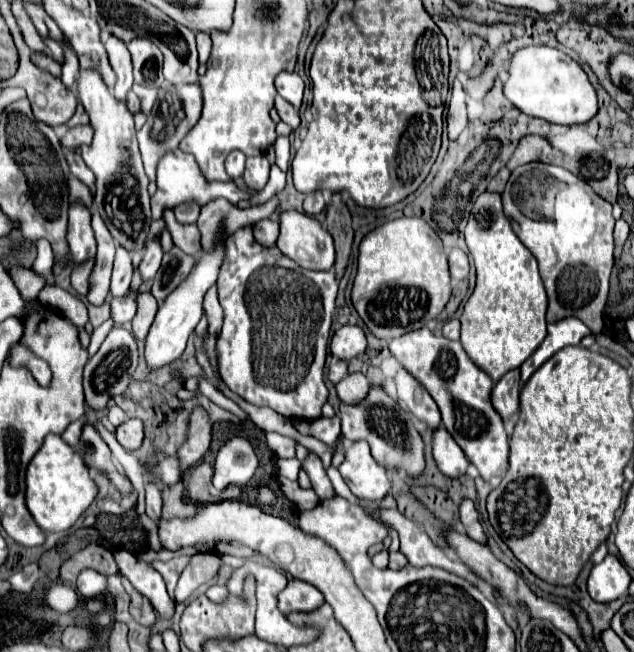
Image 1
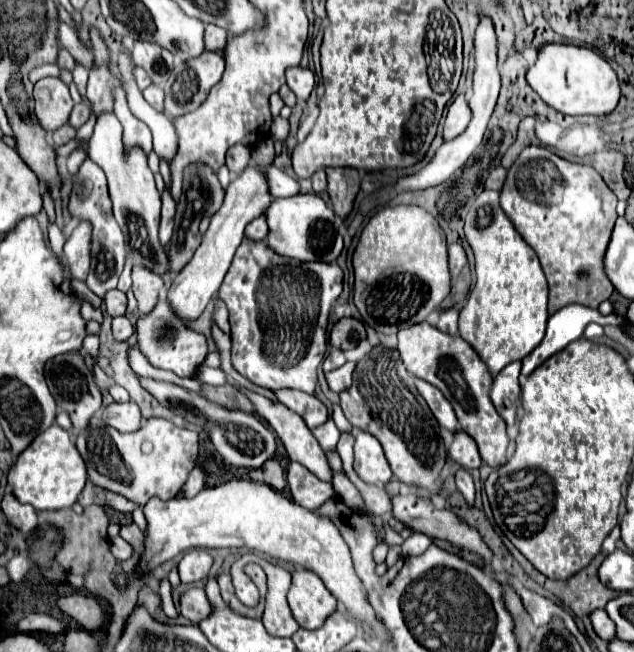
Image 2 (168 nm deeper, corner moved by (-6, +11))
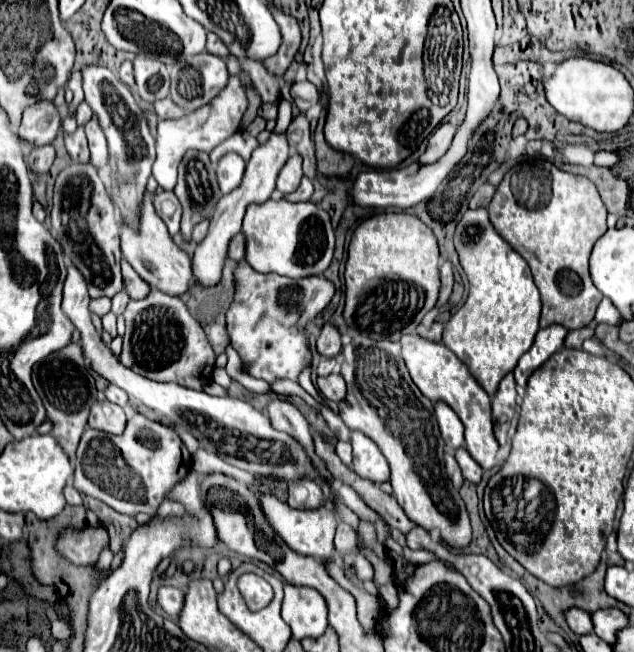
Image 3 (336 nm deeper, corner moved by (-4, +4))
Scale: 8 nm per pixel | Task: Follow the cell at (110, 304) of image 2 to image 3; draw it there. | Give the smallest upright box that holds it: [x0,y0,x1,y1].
[89,298,111,316]

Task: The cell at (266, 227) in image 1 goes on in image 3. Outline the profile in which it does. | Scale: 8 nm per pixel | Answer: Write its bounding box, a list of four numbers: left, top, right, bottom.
[227,234,245,262]

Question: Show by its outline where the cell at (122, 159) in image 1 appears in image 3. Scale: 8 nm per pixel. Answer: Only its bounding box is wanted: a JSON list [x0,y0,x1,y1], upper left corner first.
[121,194,195,296]

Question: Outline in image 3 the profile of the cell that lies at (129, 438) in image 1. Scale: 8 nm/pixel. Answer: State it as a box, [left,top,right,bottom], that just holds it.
[87,400,127,434]

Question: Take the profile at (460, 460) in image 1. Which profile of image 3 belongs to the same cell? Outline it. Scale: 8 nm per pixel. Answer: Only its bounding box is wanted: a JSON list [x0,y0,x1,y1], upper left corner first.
[455,448,483,484]

